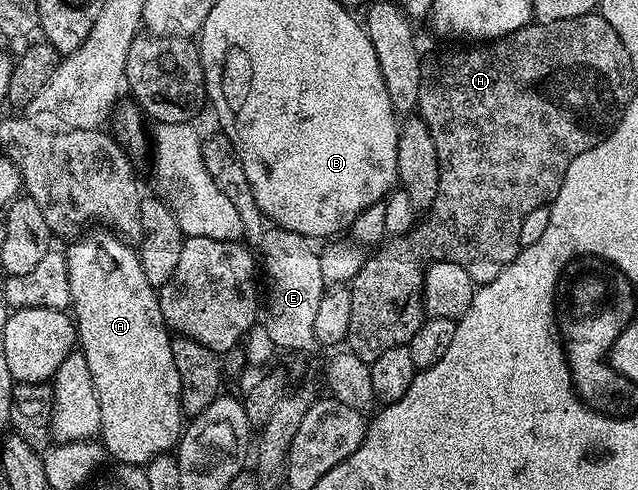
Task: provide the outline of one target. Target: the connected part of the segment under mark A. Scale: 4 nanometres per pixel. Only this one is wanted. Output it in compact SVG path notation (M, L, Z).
M89 230L80 238L74 239L70 248L65 252L67 262L67 282L71 282L71 315L77 326L77 343L79 350L87 358L87 370L91 370L91 378L95 382L95 390L99 398L99 410L101 411L101 431L99 433L100 443L104 451L114 456L117 464L136 464L144 466L156 456L172 453L178 446L183 431L183 413L181 410L181 383L179 382L179 370L175 370L175 358L171 350L171 333L165 324L161 313L161 307L157 301L159 292L147 282L147 274L143 274L140 255L133 252L125 244L126 241L120 235L109 230Z

